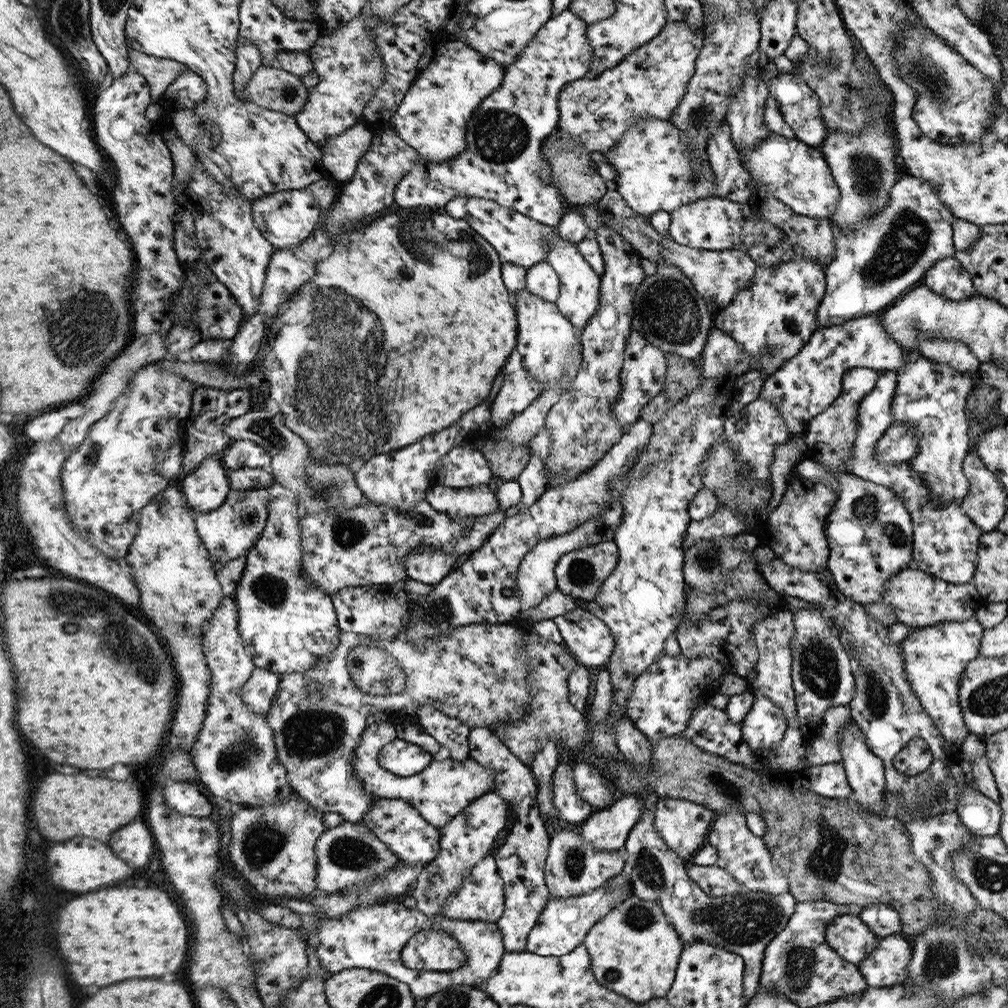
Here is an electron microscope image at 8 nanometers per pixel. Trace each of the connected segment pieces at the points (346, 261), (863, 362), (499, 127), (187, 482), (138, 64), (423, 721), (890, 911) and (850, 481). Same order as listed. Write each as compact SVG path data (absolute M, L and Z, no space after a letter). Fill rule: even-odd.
M404 210L402 214L390 214L381 217L363 229L362 239L358 242L352 242L346 250L342 252L332 253L328 259L321 260L316 266L316 274L308 283L303 284L289 299L283 311L276 316L276 326L280 324L280 328L276 328L274 338L270 342L270 353L264 356L263 361L253 366L247 374L230 374L221 364L215 362L194 362L190 360L184 366L184 378L190 380L194 385L208 388L218 388L225 391L250 390L253 388L263 388L263 384L267 386L269 397L276 400L281 408L284 416L284 424L294 434L301 436L306 441L308 450L317 461L327 465L343 464L348 465L350 470L357 472L365 462L382 454L391 451L409 447L411 444L417 443L434 432L440 432L445 428L452 427L458 418L468 412L470 408L474 408L476 404L480 404L482 400L486 400L488 390L492 388L496 376L500 374L502 366L506 364L506 358L512 354L512 350L516 346L516 312L514 306L510 304L510 294L504 286L501 277L501 259L498 253L494 251L494 246L486 242L484 238L476 234L476 232L468 232L466 236L470 238L470 252L466 254L466 258L456 258L452 256L446 248L440 248L438 242L434 242L434 234L398 234L398 222L402 216L402 224L406 222L422 222L422 230L424 226L430 222L430 214L424 214L424 211L430 210ZM364 392L372 392L368 398L364 398Z
M874 314L817 329L798 355L765 380L760 398L775 404L786 422L792 416L807 424L840 396L842 379L848 370L868 367L879 372L897 371L902 368L905 355L906 352L889 336Z
M568 9L550 18L537 32L537 36L525 48L523 54L505 70L504 82L477 108L467 124L466 150L446 162L417 160L414 169L408 172L395 192L395 203L403 209L416 207L443 210L458 197L474 197L496 201L498 205L532 218L542 224L557 227L566 214L564 197L552 182L550 166L542 155L542 145L550 135L558 131L561 119L559 94L566 84L586 78L593 62L593 46L587 37L588 25Z
M216 452L206 456L190 474L184 476L182 493L193 512L216 510L232 490L222 455L223 452Z
M128 49L127 57L133 67L149 81L154 102L161 99L168 86L180 73L184 72L184 69L189 69L177 60L150 56L148 53L138 52L136 49Z
M421 706L414 717L430 737L434 737L444 748L449 748L449 758L457 761L469 758L470 728L463 721L442 715L440 710L431 706Z
M869 904L856 913L869 925L870 931L878 938L892 936L892 934L905 935L904 918L890 904L885 904L883 907Z
M810 457L798 462L794 471L795 478L804 478L809 483L821 482L835 490L836 502L827 516L825 535L830 547L827 568L832 573L837 589L846 598L862 605L880 601L887 580L903 568L913 566L913 522L902 497L893 489L874 481L867 481L850 473L830 472Z

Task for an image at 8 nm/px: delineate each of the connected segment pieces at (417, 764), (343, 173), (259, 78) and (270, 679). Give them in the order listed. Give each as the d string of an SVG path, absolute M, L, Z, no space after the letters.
M397 738L380 748L377 761L388 772L408 777L423 771L432 759L421 746Z
M358 122L353 129L346 130L342 135L327 142L321 149L320 161L326 175L344 183L356 174L358 162L373 139L368 125Z
M261 66L245 89L250 102L288 115L296 116L309 100L309 89L300 77L280 67Z
M255 667L241 691L241 697L252 712L256 712L258 716L267 720L272 699L279 686L280 676L278 674Z

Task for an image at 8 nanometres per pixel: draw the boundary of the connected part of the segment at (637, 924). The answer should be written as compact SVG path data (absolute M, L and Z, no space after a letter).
M632 895L594 924L583 944L592 958L598 984L643 1003L668 995L684 952L680 940L661 905Z

